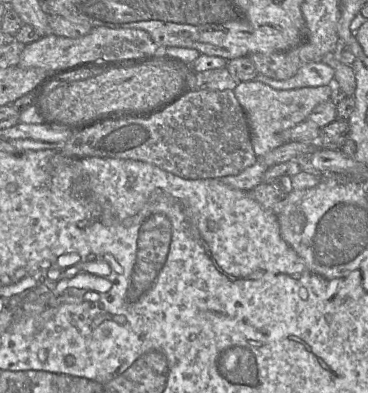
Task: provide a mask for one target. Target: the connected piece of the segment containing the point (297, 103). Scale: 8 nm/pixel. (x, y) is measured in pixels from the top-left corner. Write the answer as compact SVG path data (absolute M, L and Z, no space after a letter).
M252 80L238 83L233 92L246 115L251 144L257 158L283 145L281 133L305 121L317 105L338 98L334 84L276 90L262 82Z

